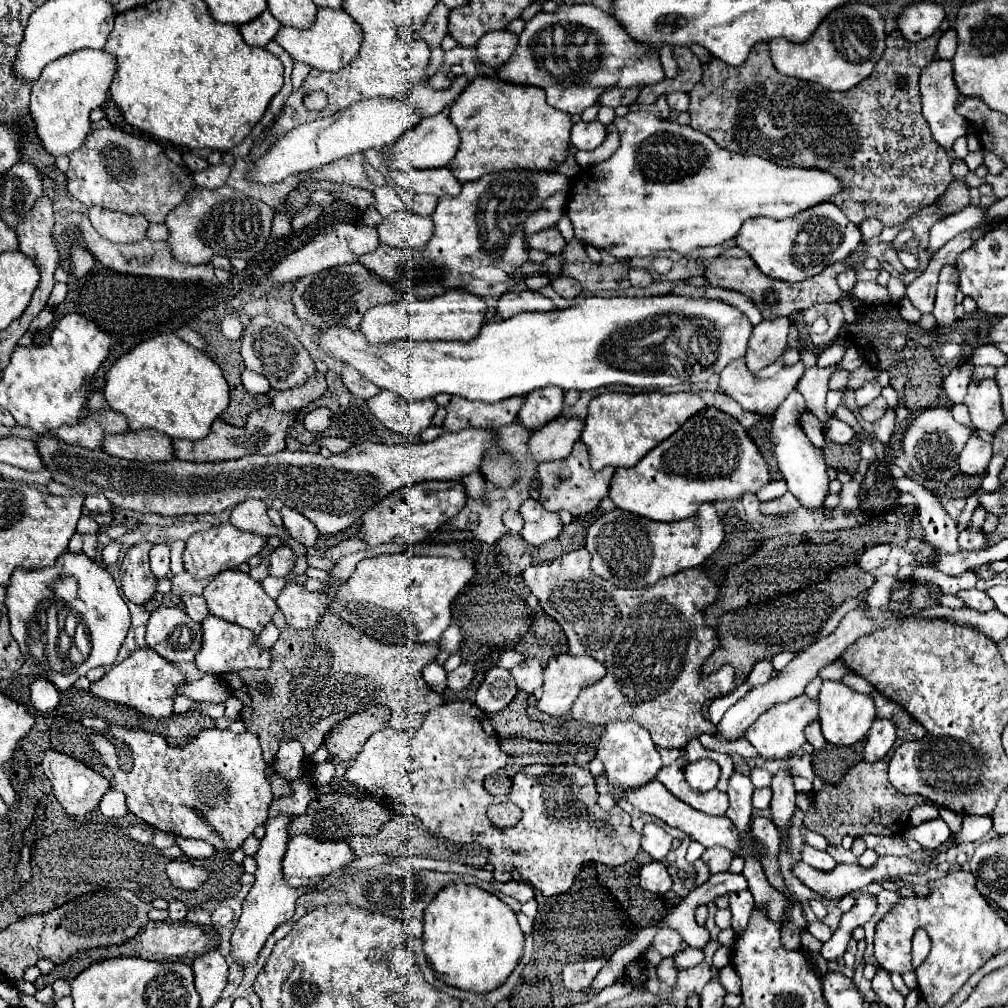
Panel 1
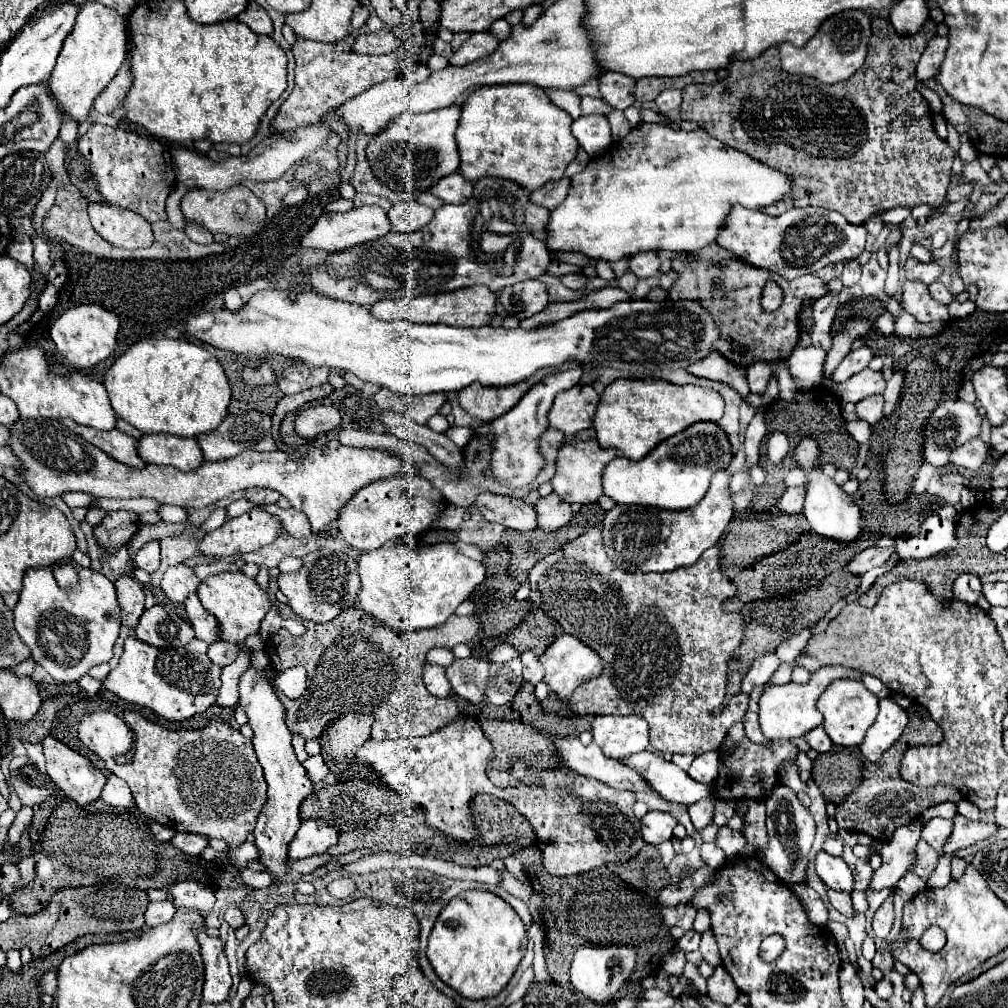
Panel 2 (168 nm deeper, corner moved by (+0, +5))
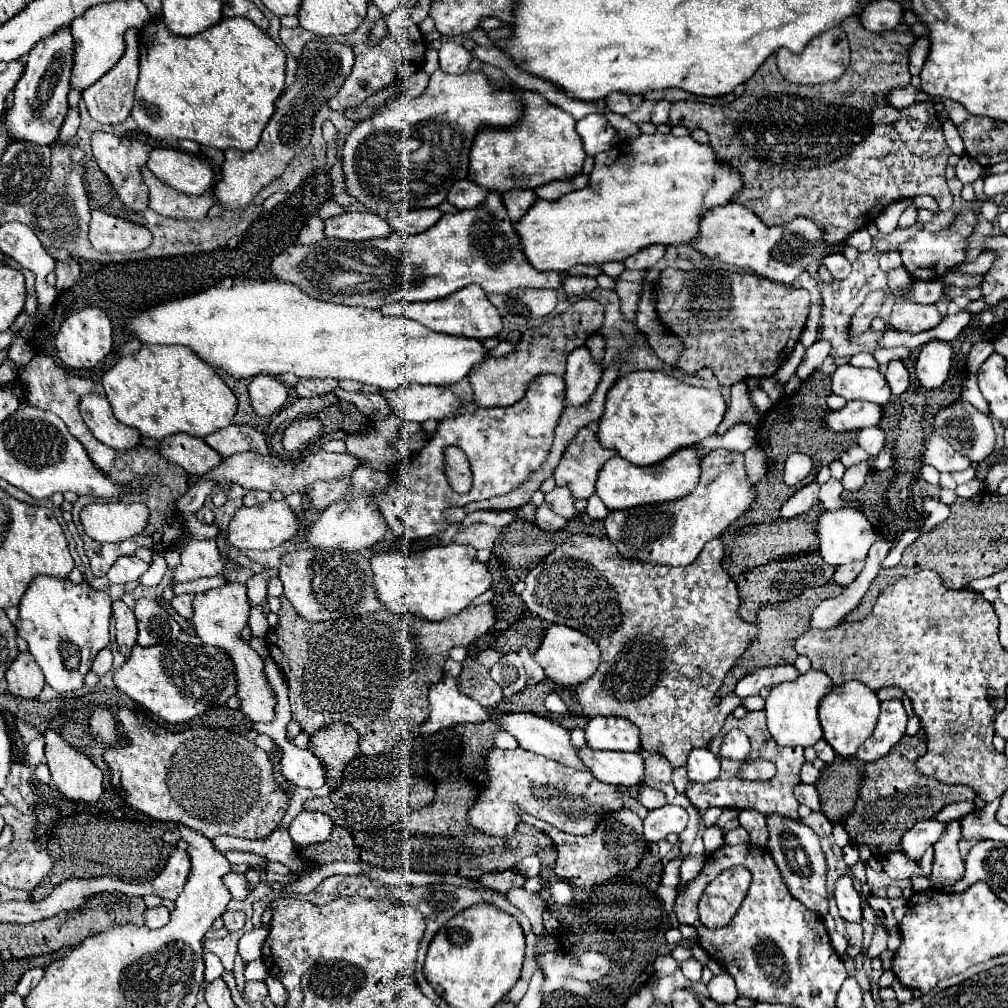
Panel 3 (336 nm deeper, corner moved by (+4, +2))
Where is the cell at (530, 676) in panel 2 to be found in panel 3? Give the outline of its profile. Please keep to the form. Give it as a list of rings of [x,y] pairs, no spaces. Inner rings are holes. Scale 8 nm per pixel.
[[[521,648],[521,650],[519,650],[519,654],[521,654],[523,666],[525,666],[525,670],[527,670],[529,684],[537,684],[537,682],[541,682],[541,680],[545,678],[545,672],[543,672],[543,668],[535,662],[535,658],[531,656],[531,652],[529,652],[527,648]]]

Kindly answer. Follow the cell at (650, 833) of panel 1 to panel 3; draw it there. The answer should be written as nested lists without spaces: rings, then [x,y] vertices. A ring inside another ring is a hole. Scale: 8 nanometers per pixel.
[[[665,804],[661,808],[649,810],[645,818],[645,840],[647,842],[659,842],[671,832],[681,832],[687,826],[687,812],[681,806]]]

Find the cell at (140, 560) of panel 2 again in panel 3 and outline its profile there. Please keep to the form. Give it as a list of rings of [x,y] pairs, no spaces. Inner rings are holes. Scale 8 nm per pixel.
[[[119,556],[117,562],[109,568],[109,580],[113,584],[125,584],[131,580],[139,580],[139,576],[149,568],[147,562],[139,560],[137,556]]]

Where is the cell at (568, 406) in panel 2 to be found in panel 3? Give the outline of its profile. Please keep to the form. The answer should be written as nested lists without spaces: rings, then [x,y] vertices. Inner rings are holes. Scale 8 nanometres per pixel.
[[[587,346],[575,348],[567,358],[567,374],[565,374],[567,404],[581,406],[589,402],[601,374],[603,374],[603,364],[593,360]]]

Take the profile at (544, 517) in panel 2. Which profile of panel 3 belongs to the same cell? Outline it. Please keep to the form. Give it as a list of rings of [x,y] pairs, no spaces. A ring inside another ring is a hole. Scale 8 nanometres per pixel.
[[[555,486],[549,494],[545,494],[545,502],[551,504],[551,508],[567,518],[579,517],[586,523],[591,523],[591,519],[586,512],[575,510],[575,498],[567,486]]]

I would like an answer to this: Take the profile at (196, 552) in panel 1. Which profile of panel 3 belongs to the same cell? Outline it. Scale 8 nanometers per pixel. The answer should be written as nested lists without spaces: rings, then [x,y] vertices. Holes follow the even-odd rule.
[[[267,500],[267,502],[255,504],[251,508],[241,508],[235,512],[229,524],[227,542],[241,550],[269,550],[291,540],[299,532],[299,524],[301,524],[301,518],[293,512],[293,508],[285,500],[279,500],[279,502]]]

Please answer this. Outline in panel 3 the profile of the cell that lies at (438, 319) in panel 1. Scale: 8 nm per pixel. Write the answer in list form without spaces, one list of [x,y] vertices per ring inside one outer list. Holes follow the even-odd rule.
[[[469,284],[447,298],[431,300],[431,302],[393,302],[381,308],[385,316],[405,316],[409,320],[417,320],[429,330],[451,334],[451,336],[463,336],[463,338],[493,338],[499,336],[503,330],[503,320],[497,312],[497,308],[487,300],[487,294],[477,284]]]

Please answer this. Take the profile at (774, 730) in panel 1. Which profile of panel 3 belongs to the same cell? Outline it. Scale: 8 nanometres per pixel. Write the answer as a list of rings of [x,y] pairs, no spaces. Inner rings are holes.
[[[809,670],[793,682],[783,682],[771,690],[771,696],[765,700],[767,726],[773,740],[781,746],[813,746],[823,738],[823,730],[817,718],[817,708],[823,696],[833,690],[831,678],[821,670]]]

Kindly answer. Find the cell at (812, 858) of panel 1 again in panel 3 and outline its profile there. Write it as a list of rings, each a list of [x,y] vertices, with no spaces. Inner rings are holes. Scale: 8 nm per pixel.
[[[843,876],[837,880],[835,886],[835,900],[839,908],[839,916],[847,922],[861,922],[861,896],[853,888],[853,882],[849,876]]]

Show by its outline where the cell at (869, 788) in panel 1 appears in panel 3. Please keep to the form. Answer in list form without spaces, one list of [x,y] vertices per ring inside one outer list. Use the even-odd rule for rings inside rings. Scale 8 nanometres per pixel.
[[[919,730],[915,736],[901,738],[901,742],[897,742],[897,746],[879,762],[867,764],[867,774],[859,790],[855,812],[847,820],[843,820],[843,828],[853,844],[867,844],[877,858],[889,852],[899,852],[903,832],[913,828],[915,822],[935,818],[937,812],[947,804],[975,798],[975,790],[971,786],[943,784],[935,778],[927,778],[917,772],[915,762],[925,752],[927,740],[925,734]]]

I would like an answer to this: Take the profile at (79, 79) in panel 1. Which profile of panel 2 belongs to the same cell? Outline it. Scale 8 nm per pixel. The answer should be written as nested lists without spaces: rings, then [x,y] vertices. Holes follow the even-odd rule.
[[[97,1],[85,3],[77,15],[77,23],[65,39],[63,49],[57,57],[57,65],[49,77],[47,89],[63,115],[71,117],[77,123],[83,123],[93,107],[97,95],[113,81],[123,59],[127,57],[127,33],[125,19],[111,7],[105,7]]]

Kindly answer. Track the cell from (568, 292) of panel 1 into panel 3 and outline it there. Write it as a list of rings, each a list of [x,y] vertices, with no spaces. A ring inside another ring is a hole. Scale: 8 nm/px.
[[[567,276],[565,278],[565,294],[567,296],[579,296],[585,298],[597,288],[597,280],[589,276]]]

